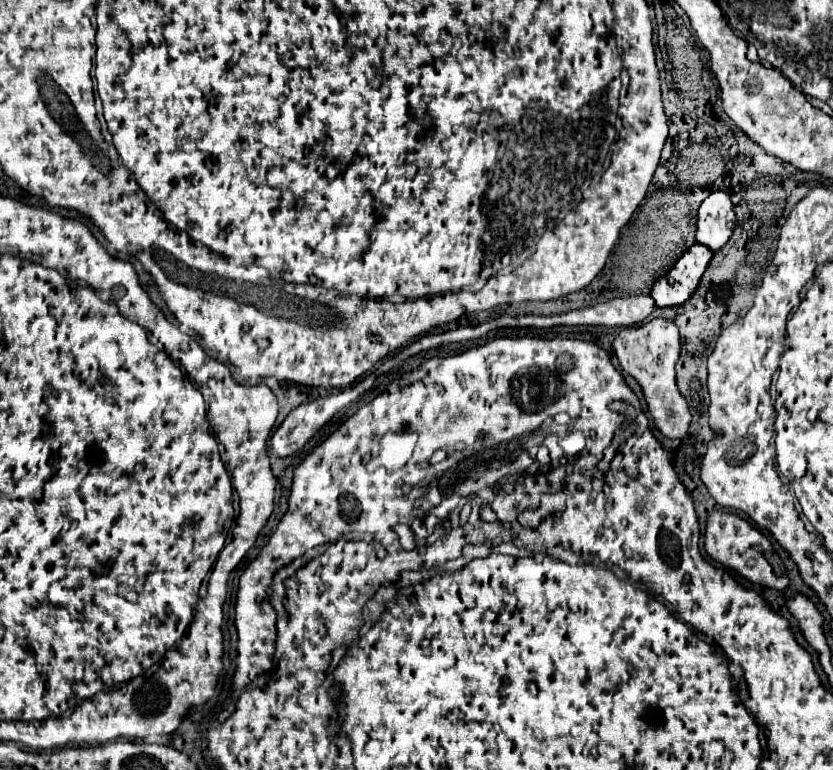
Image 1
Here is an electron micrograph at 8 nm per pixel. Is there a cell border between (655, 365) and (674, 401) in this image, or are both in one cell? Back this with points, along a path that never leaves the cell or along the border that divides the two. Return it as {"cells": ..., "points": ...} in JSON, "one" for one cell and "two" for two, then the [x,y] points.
{"cells":"one","points":[[668,383]]}

